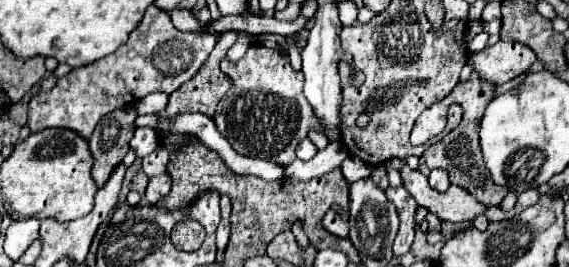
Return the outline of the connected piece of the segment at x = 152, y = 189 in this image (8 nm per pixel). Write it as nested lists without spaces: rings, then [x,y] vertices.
[[[167,173],[151,177],[149,185],[147,185],[147,191],[145,191],[145,199],[155,205],[161,197],[165,197],[169,193],[169,189],[171,189],[171,177]]]

